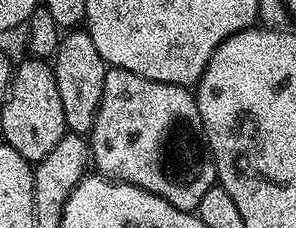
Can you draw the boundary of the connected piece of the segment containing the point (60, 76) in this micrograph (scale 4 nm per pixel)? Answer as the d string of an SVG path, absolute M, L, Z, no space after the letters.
M81 27L66 32L59 43L52 66L55 83L59 87L59 99L63 99L66 130L82 135L92 133L95 115L103 99L103 83L107 66L105 60L99 55L91 35Z

